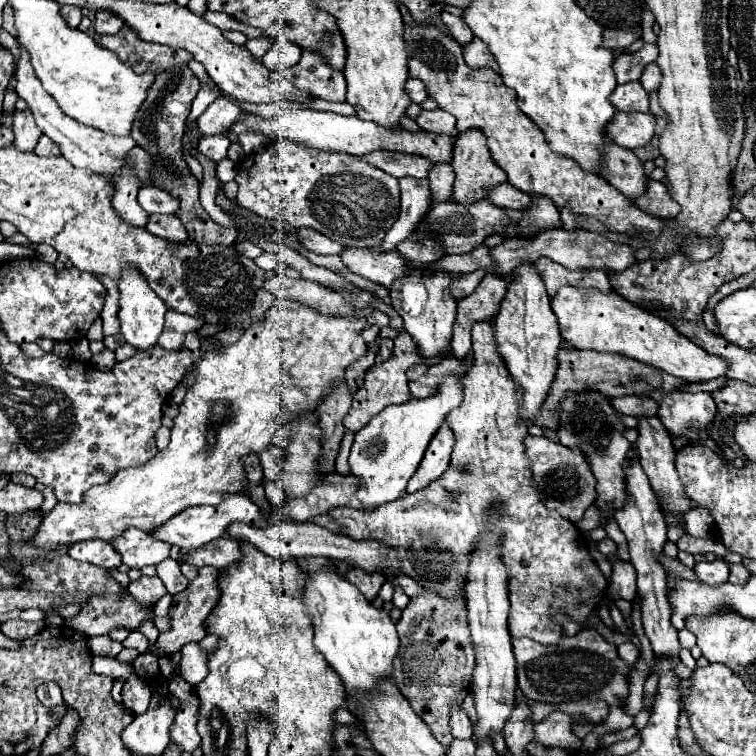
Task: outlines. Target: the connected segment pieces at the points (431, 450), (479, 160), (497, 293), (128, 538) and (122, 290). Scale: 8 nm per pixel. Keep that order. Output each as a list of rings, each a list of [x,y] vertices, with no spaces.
[[[443,424],[437,430],[437,434],[433,436],[433,440],[429,442],[429,448],[425,452],[425,458],[421,460],[421,466],[417,468],[417,472],[409,480],[409,486],[407,486],[409,494],[429,486],[431,480],[437,480],[447,470],[453,446],[455,446],[453,432],[451,432],[451,428],[447,424]]]
[[[467,130],[465,134],[457,136],[455,140],[455,150],[453,150],[453,160],[451,166],[455,170],[455,186],[453,186],[453,198],[459,204],[473,204],[477,200],[487,198],[487,190],[491,186],[499,186],[503,182],[507,182],[507,174],[495,166],[495,162],[491,160],[489,148],[487,148],[487,140],[483,136],[481,130]]]
[[[485,274],[481,286],[469,298],[457,304],[457,320],[453,326],[451,348],[455,358],[465,358],[471,350],[471,328],[479,320],[489,320],[497,314],[501,298],[505,298],[505,286],[509,282],[497,274]]]
[[[137,528],[125,530],[125,534],[115,538],[111,544],[119,552],[123,564],[129,568],[143,568],[147,564],[157,566],[159,562],[169,558],[171,550],[171,544],[155,540],[151,534]]]
[[[123,270],[119,278],[119,322],[121,334],[127,344],[135,346],[137,350],[149,350],[157,344],[157,338],[163,330],[163,316],[167,312],[165,302],[157,294],[153,294],[151,286],[145,282],[145,276],[139,270]]]

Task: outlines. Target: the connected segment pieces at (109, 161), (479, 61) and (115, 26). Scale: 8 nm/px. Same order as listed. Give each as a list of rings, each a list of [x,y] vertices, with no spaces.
[[[21,46],[21,58],[15,66],[15,78],[17,78],[17,94],[19,98],[23,98],[35,118],[35,124],[39,126],[39,130],[43,130],[45,136],[49,136],[61,150],[61,154],[73,164],[73,166],[79,166],[79,168],[85,168],[93,174],[101,174],[105,176],[111,186],[113,186],[113,208],[115,212],[119,214],[119,218],[135,228],[145,228],[147,222],[149,222],[149,214],[145,214],[145,210],[141,210],[139,202],[137,202],[137,192],[139,192],[139,186],[137,186],[137,174],[133,174],[133,168],[129,168],[125,164],[125,158],[127,158],[127,152],[135,146],[133,138],[131,136],[111,136],[111,134],[105,134],[101,130],[95,130],[95,128],[89,128],[85,124],[79,124],[75,122],[73,118],[65,116],[61,112],[61,108],[57,106],[57,102],[43,90],[39,78],[35,76],[35,70],[29,62],[29,52]]]
[[[473,38],[469,44],[465,44],[463,56],[465,56],[465,62],[473,68],[493,68],[495,72],[499,72],[499,66],[497,66],[493,54],[489,52],[487,44],[479,38]]]
[[[99,12],[95,14],[95,22],[93,22],[93,28],[95,28],[95,34],[99,36],[105,36],[105,34],[117,34],[121,30],[123,22],[119,22],[117,18],[113,18],[109,12]]]

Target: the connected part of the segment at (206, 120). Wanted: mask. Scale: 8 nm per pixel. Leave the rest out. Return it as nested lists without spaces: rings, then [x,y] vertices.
[[[219,96],[197,120],[201,136],[223,134],[225,130],[229,130],[229,126],[233,124],[233,120],[239,114],[241,114],[241,110],[233,100],[229,100],[225,96]]]

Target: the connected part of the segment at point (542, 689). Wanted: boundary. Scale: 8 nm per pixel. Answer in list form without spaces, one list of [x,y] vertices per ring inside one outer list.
[[[583,628],[575,636],[563,638],[559,646],[543,646],[535,640],[529,638],[519,638],[513,640],[513,652],[517,660],[517,684],[519,690],[523,692],[525,698],[537,700],[537,702],[549,702],[549,704],[561,704],[561,702],[571,702],[571,700],[605,700],[609,704],[609,716],[607,716],[607,734],[613,734],[615,730],[627,730],[633,726],[633,718],[625,714],[625,700],[627,700],[627,678],[625,678],[625,668],[627,664],[619,658],[617,646],[609,644],[595,628]]]

